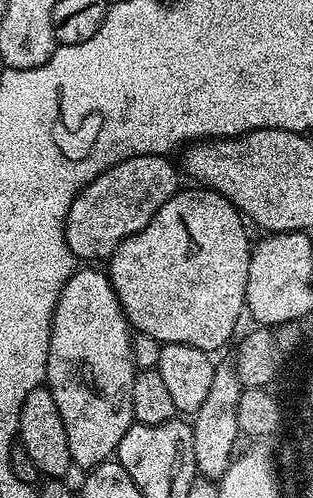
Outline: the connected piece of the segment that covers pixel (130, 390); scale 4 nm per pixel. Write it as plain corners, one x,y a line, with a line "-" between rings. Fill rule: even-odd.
88,265
83,269
72,272
72,276
66,281
62,293
58,297
58,305
54,309
52,318
52,336
50,337
50,349
48,350
48,374
46,376
46,386
51,391
54,401
58,401
58,413
62,413
62,421
66,425
66,437
70,441
70,457
77,468
91,469
97,463
111,460
116,453
116,446
122,441
122,437
132,428
132,406
134,405
134,377
138,370
135,361
132,359
132,338
133,328
130,326
128,318
124,316
122,305
112,288
112,282
108,280
107,274
103,270
95,271
95,266

